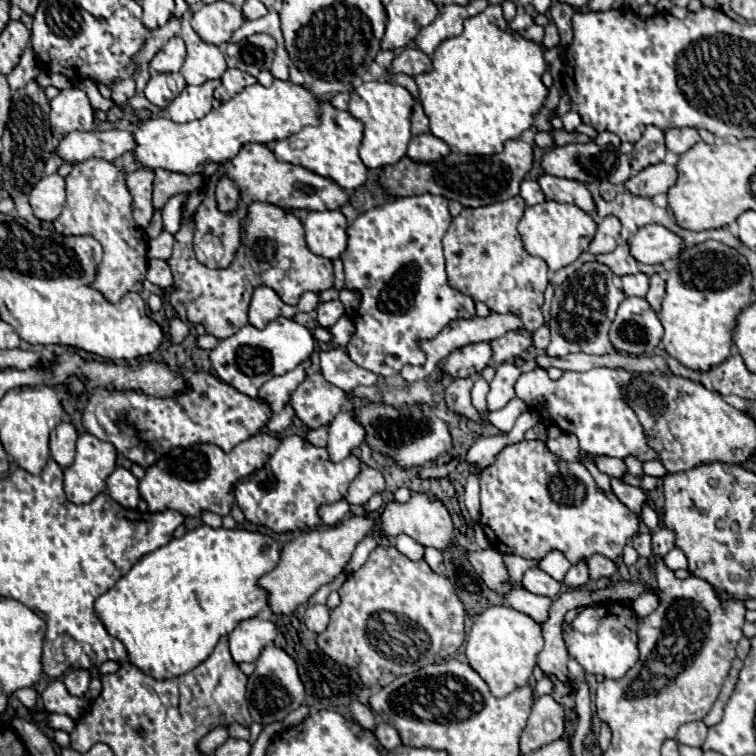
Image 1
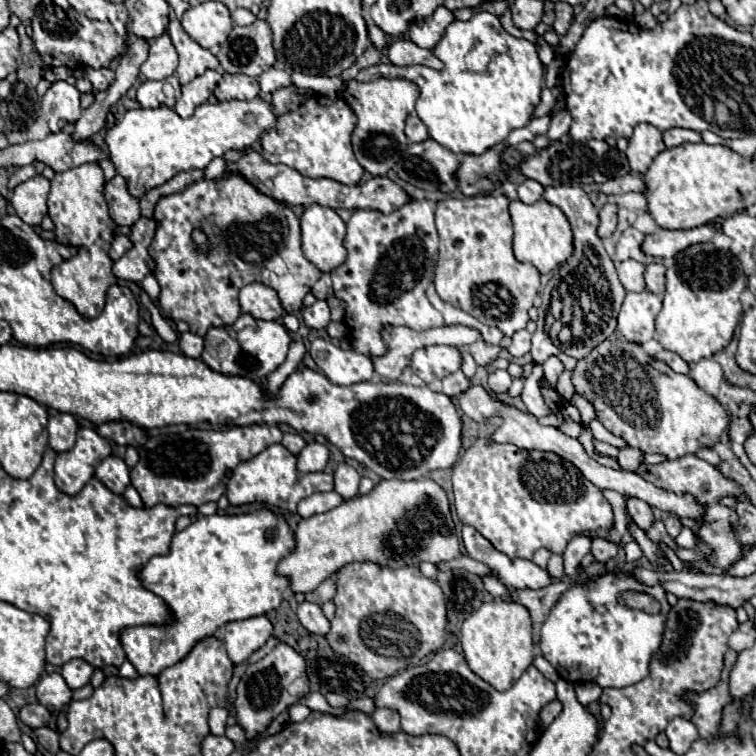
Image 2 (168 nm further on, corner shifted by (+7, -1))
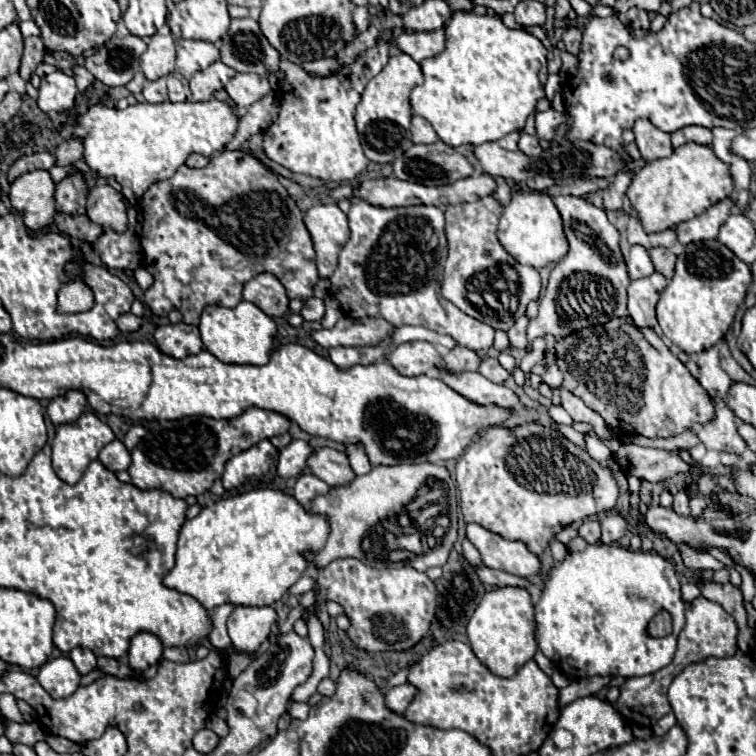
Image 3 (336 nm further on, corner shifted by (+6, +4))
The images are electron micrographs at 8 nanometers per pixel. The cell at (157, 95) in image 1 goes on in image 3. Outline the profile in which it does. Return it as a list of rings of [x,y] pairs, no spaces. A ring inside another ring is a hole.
[[[160,78],[160,80],[154,80],[154,82],[148,82],[148,86],[144,88],[144,98],[146,102],[166,102],[168,100],[168,90],[166,90],[166,78]]]

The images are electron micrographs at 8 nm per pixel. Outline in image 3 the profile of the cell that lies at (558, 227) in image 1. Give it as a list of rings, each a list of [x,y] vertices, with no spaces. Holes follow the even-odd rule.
[[[532,192],[512,194],[512,202],[502,210],[496,236],[510,256],[514,256],[520,264],[534,266],[536,270],[558,262],[568,252],[560,212],[548,194],[532,194]]]

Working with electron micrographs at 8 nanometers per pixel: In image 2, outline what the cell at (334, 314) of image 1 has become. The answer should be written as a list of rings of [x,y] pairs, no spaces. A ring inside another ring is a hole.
[[[317,301],[315,305],[305,307],[305,311],[303,311],[303,321],[305,321],[305,325],[311,327],[311,329],[317,329],[317,331],[319,331],[319,329],[325,329],[325,327],[329,325],[329,321],[331,321],[327,301]]]

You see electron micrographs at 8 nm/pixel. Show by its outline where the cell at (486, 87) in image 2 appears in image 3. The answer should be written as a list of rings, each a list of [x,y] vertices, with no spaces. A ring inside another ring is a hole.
[[[454,12],[446,24],[446,48],[434,58],[422,60],[424,82],[412,90],[414,114],[426,118],[440,140],[448,146],[482,144],[504,138],[510,132],[522,130],[526,118],[536,112],[536,104],[544,98],[546,84],[546,54],[544,44],[524,30],[510,30],[496,16],[476,16],[466,12]]]

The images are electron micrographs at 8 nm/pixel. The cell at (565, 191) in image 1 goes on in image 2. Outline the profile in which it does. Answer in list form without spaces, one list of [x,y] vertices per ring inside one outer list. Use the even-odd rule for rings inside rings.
[[[559,185],[559,187],[545,187],[543,199],[549,201],[551,205],[557,205],[567,215],[575,235],[575,251],[561,265],[561,269],[555,271],[555,275],[551,277],[551,281],[543,291],[543,303],[539,307],[539,321],[537,321],[537,331],[533,333],[531,355],[535,363],[545,363],[551,355],[559,353],[583,359],[599,343],[603,343],[615,333],[617,311],[625,299],[625,289],[621,287],[611,257],[607,255],[601,239],[597,237],[599,217],[589,195],[581,187]],[[551,299],[559,299],[563,307],[555,311],[557,315],[553,315],[551,311]],[[549,317],[553,317],[555,321],[553,325],[549,325]],[[563,331],[569,331],[569,335],[563,335]]]

